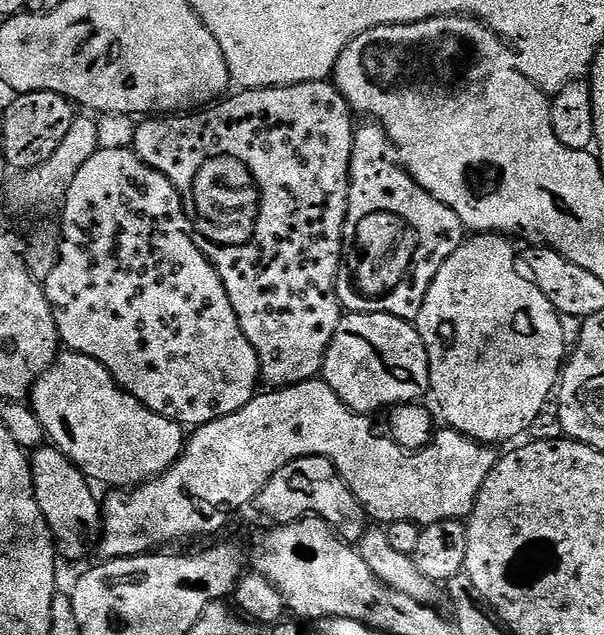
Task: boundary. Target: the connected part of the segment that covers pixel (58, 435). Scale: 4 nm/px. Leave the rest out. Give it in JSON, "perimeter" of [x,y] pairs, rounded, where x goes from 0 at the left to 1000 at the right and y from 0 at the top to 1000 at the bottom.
{"perimeter":[[[113,550],[93,561],[53,608],[50,639],[101,713],[147,756],[180,761],[185,770],[215,770],[270,748],[308,699],[306,674],[293,661],[250,647],[194,603],[172,572],[132,553]]]}

